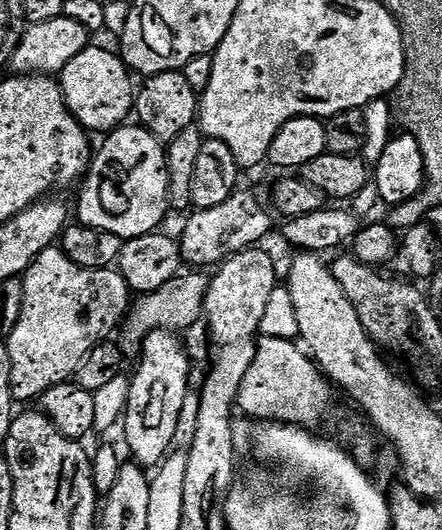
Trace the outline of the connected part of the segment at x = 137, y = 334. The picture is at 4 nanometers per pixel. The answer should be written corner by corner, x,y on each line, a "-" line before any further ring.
184,271
176,276
165,286
159,287
153,293
143,294
139,298
140,302
133,304
129,308
125,318
120,323
118,330
118,344
122,355
126,359
139,358
143,347
144,340
150,334
163,329
169,331
181,331
188,329
196,320
205,316
204,300
208,294
209,278
203,277
200,271

